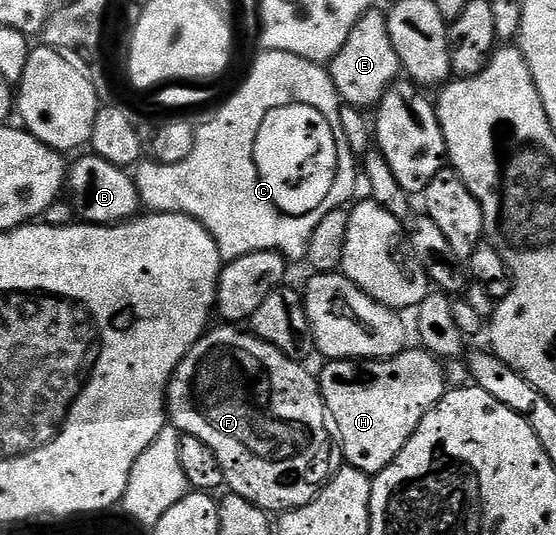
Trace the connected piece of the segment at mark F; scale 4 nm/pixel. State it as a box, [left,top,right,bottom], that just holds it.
[167,326,335,514]

